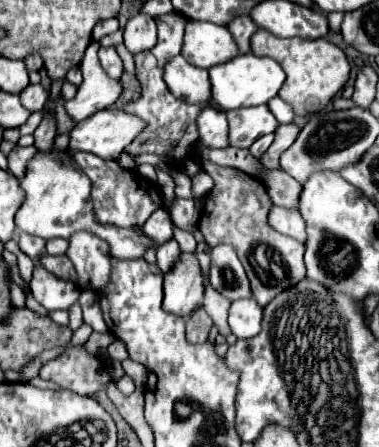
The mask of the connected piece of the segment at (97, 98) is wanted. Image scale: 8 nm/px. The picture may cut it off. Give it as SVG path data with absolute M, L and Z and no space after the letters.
M94 40L88 44L84 58L80 62L84 82L80 84L74 100L66 102L66 110L74 118L74 122L86 120L92 114L96 114L98 110L110 108L122 94L122 82L110 78L102 70L98 54L96 54L98 48L100 48L100 44Z

